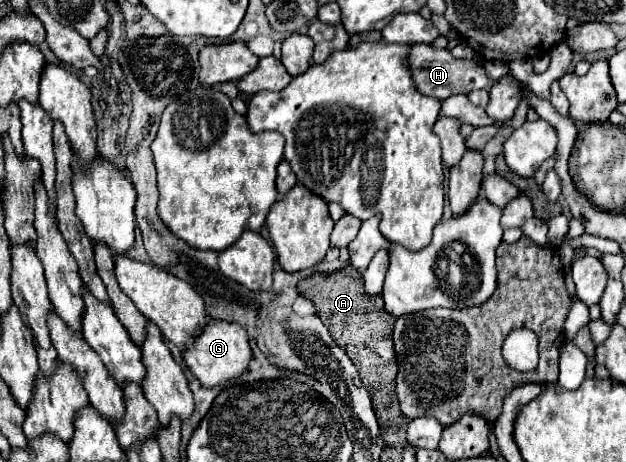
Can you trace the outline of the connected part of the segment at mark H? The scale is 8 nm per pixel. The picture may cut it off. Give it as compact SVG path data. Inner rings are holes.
M412 45L408 53L408 65L412 71L412 79L416 83L416 89L422 95L434 97L434 99L446 99L456 93L470 93L474 89L490 89L494 81L486 77L486 71L482 65L476 65L468 59L454 59L450 51L446 49L432 49L430 45Z

